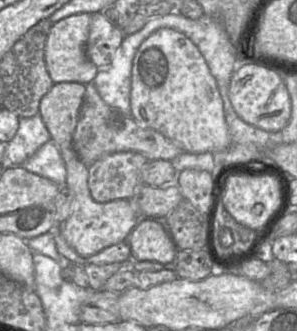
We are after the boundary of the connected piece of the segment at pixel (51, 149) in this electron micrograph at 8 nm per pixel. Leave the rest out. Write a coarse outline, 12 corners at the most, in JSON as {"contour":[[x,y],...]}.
{"contour":[[51,139],[21,164],[60,188],[67,171]]}

